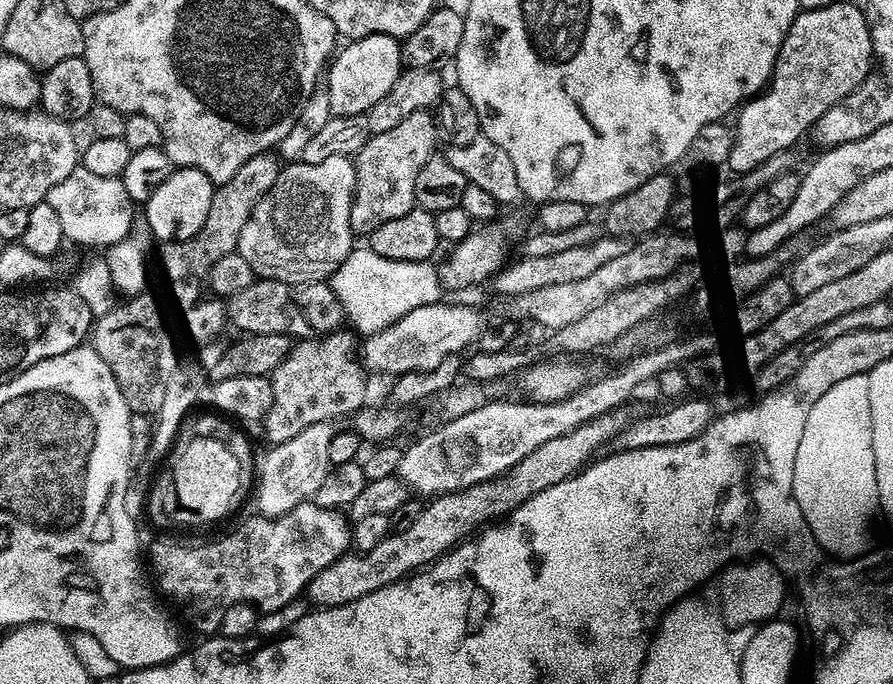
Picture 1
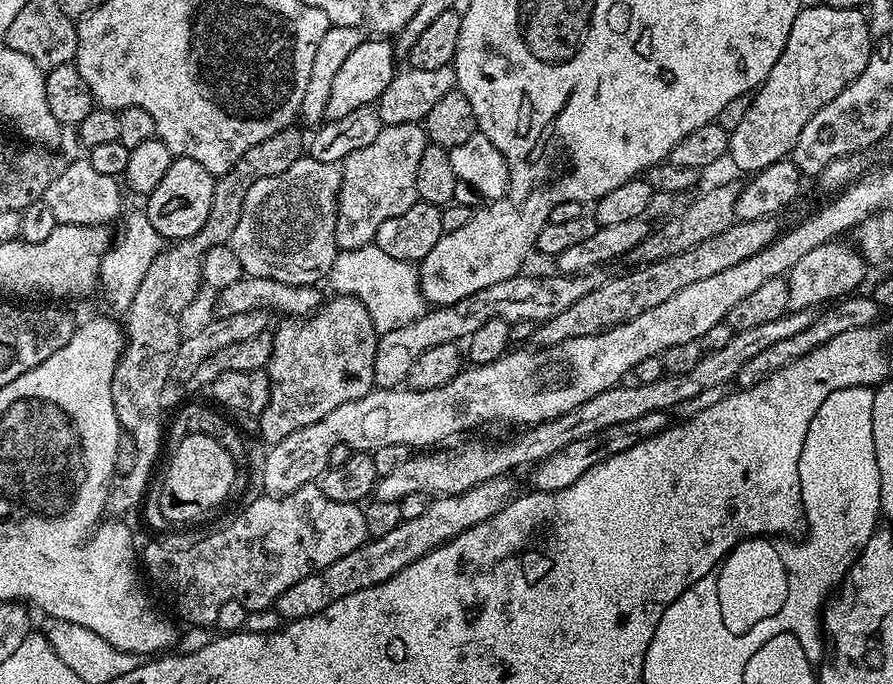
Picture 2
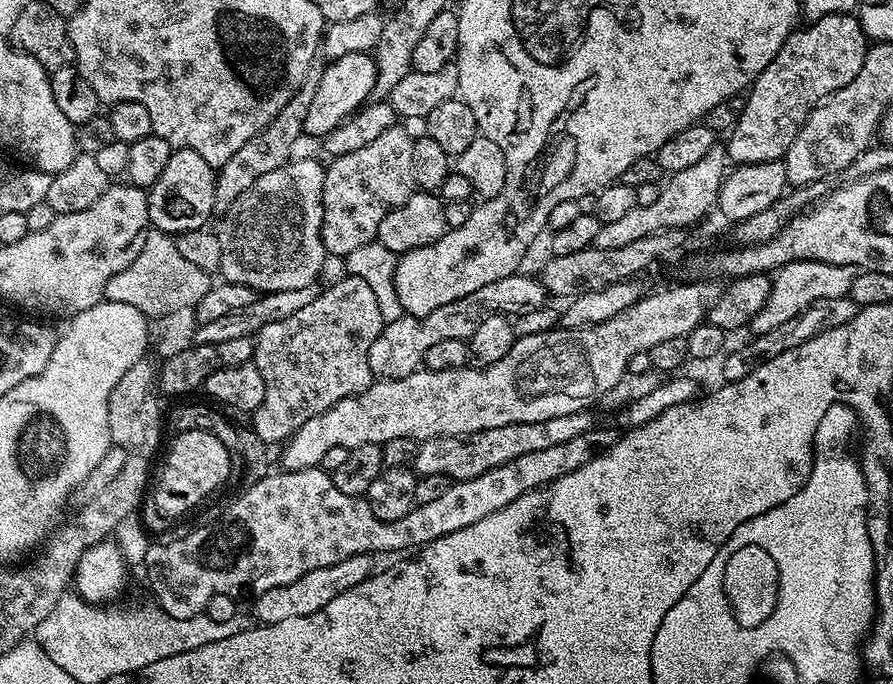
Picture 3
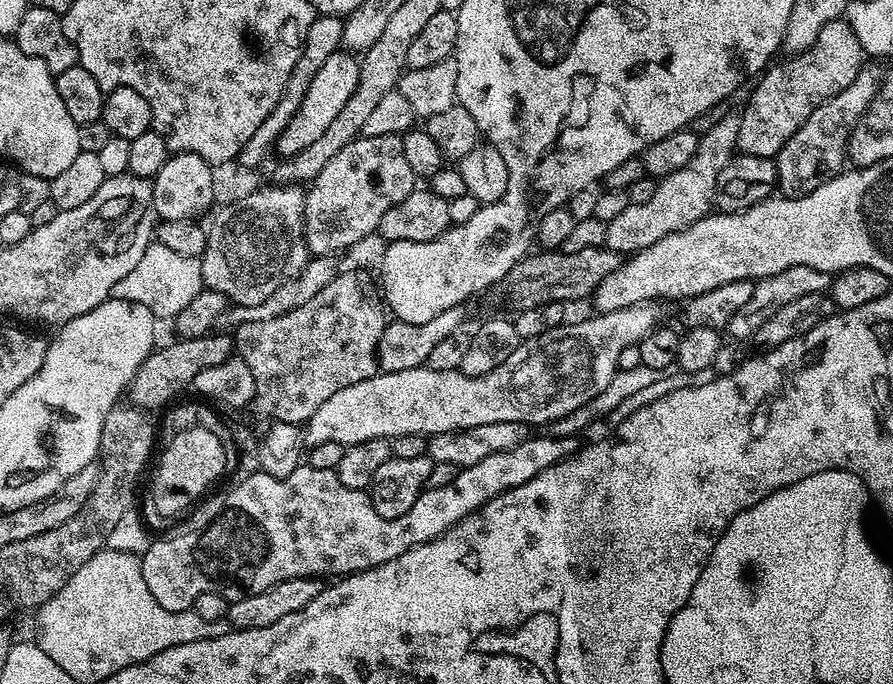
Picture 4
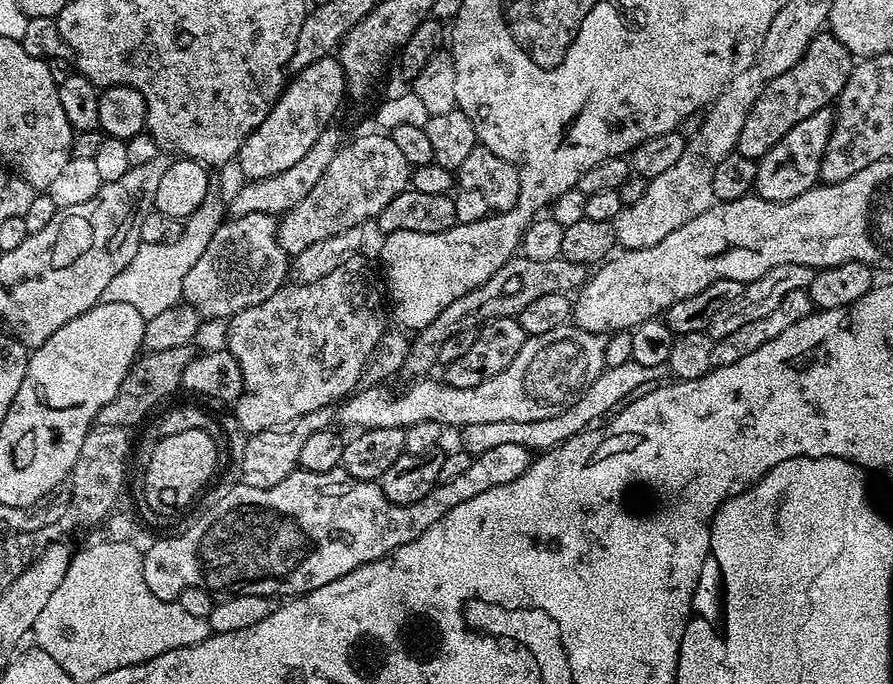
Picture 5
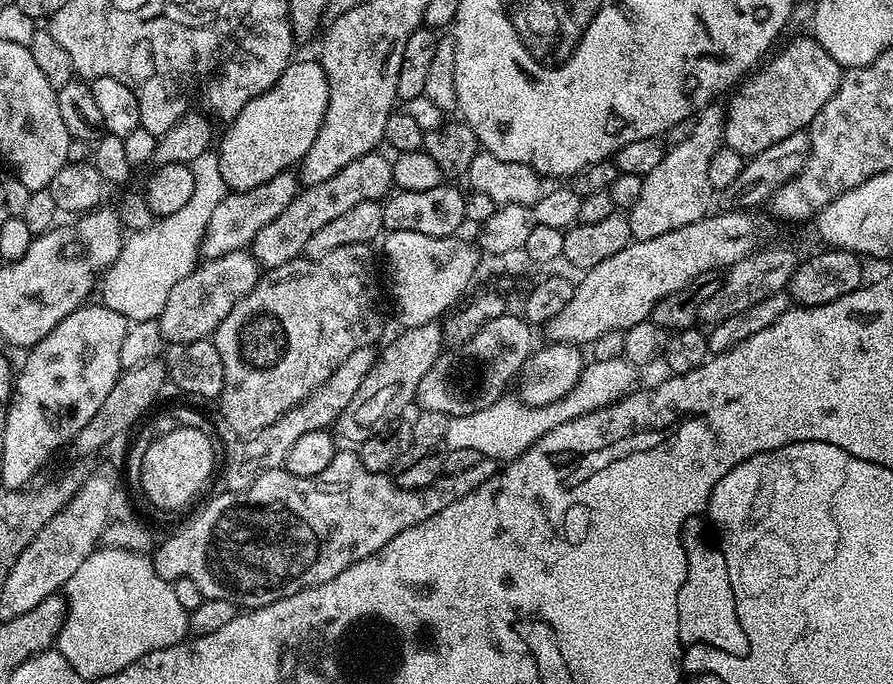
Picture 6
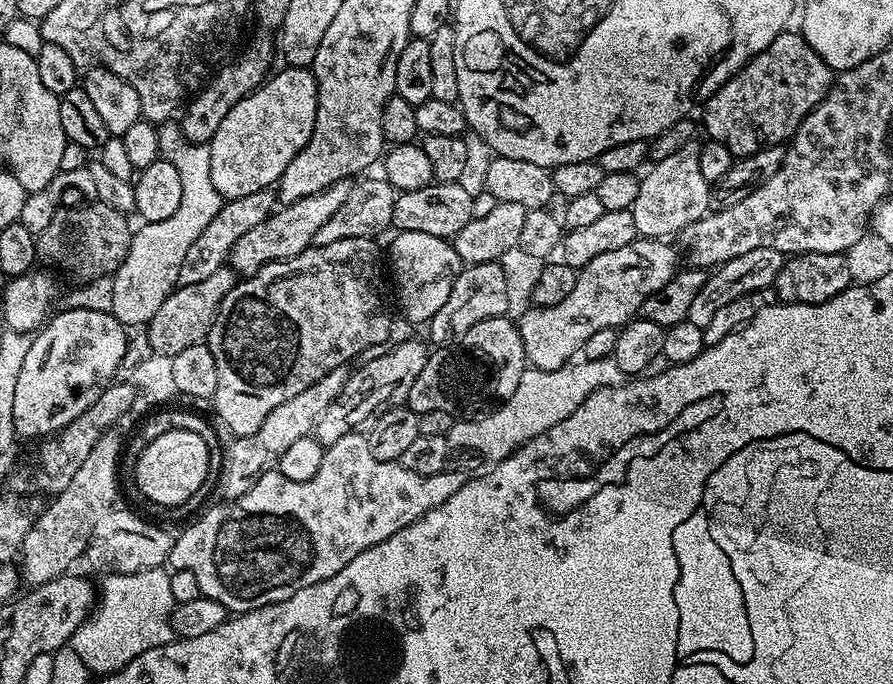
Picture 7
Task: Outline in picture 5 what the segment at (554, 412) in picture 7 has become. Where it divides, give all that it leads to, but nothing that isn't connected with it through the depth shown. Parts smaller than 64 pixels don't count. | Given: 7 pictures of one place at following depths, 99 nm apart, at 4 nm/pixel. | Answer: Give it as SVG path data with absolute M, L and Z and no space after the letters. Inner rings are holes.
M624 358L621 364L616 364L613 368L612 365L605 367L604 373L598 378L594 378L592 385L585 388L569 408L550 418L542 418L538 422L510 422L507 420L506 422L463 425L464 448L466 451L472 452L471 454L479 454L490 450L493 446L503 445L526 446L534 454L547 452L549 448L566 442L574 434L593 427L609 414L615 413L629 397L639 393L645 386L651 385L653 383L652 376L654 376L653 369L639 365L631 358Z

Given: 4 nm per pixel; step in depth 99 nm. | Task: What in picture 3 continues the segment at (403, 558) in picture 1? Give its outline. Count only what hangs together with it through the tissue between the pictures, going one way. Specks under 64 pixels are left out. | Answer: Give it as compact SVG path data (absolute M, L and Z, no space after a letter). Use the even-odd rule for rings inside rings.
M354 554L346 558L346 562L338 562L334 566L322 566L318 570L310 570L302 574L302 578L294 578L294 582L286 582L286 586L274 586L274 590L266 590L266 594L255 597L251 601L251 615L257 625L287 622L290 618L306 618L326 606L333 598L338 598L348 588L353 588L371 576L374 571L373 557L369 554Z

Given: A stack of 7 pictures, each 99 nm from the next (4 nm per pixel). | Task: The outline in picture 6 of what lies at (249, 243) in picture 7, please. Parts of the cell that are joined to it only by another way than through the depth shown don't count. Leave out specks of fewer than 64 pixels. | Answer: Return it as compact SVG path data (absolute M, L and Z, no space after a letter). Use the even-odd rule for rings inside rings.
M377 150L350 162L346 170L338 170L334 178L301 187L294 202L274 218L267 226L262 226L258 234L250 241L252 257L260 264L261 269L277 268L286 262L297 259L303 253L306 242L322 226L329 225L334 218L339 218L351 207L367 200L383 201L389 195L392 183L392 160Z

